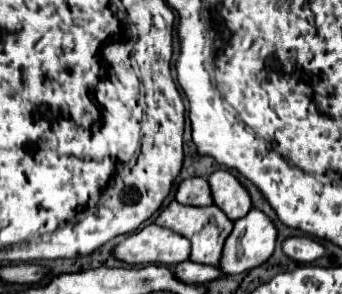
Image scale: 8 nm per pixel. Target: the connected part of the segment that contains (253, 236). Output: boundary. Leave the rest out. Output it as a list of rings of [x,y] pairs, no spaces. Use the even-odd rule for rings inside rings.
[[[252,208],[244,218],[236,220],[218,268],[224,274],[240,274],[262,266],[274,254],[276,238],[278,230],[272,220],[262,210]]]

